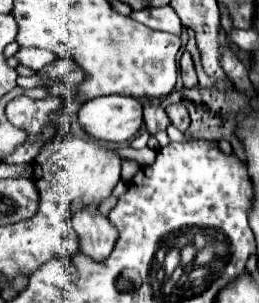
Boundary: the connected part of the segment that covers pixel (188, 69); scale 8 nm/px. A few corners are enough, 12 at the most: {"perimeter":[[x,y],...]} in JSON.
{"perimeter":[[188,52],[180,58],[180,76],[184,86],[198,84],[194,64]]}

